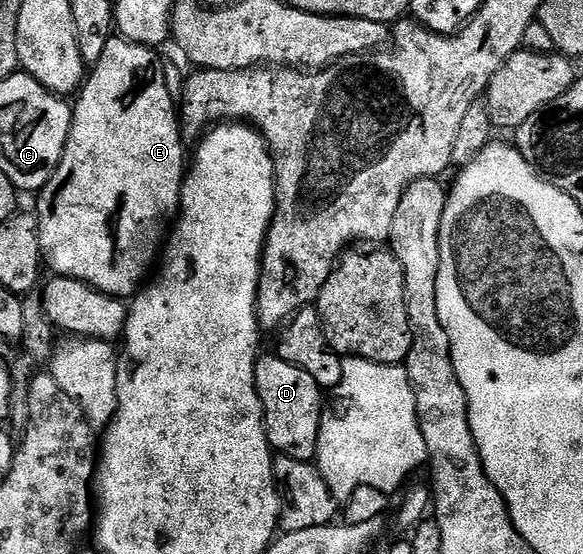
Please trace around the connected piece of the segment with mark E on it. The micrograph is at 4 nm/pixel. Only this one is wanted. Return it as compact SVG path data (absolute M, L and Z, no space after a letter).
M113 35L109 39L105 51L102 52L102 57L95 65L91 66L84 84L78 90L78 96L75 98L77 101L74 101L72 105L72 126L70 127L70 135L66 139L62 159L58 163L54 175L45 183L44 188L39 190L38 196L35 198L37 201L34 212L38 219L38 235L40 236L40 250L44 256L44 265L47 268L52 268L51 272L55 276L78 279L98 291L121 299L131 298L141 288L145 278L149 276L148 268L151 267L152 260L154 260L154 265L161 252L162 242L165 240L166 230L170 225L170 218L180 208L180 187L184 183L186 172L186 153L184 157L186 138L178 116L178 105L174 97L172 101L172 93L168 90L168 81L164 78L164 69L160 66L160 57L156 53L159 52L151 45L127 41L126 38L119 35Z

